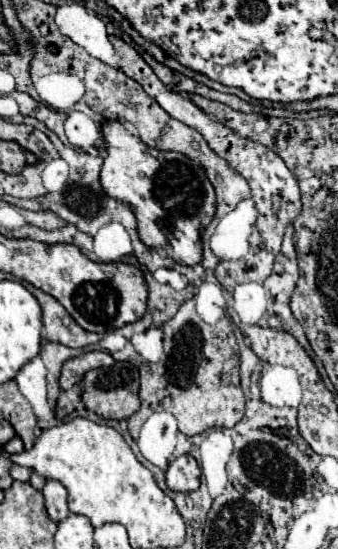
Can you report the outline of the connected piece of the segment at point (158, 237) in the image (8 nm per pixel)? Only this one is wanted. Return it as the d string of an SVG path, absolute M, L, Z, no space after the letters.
M103 121L103 139L107 157L101 167L101 185L105 193L121 203L127 203L137 217L137 233L141 243L151 249L167 251L167 257L183 263L197 265L201 261L201 233L215 215L215 189L205 177L205 171L181 153L165 153L147 147L139 137L127 133L119 121Z

